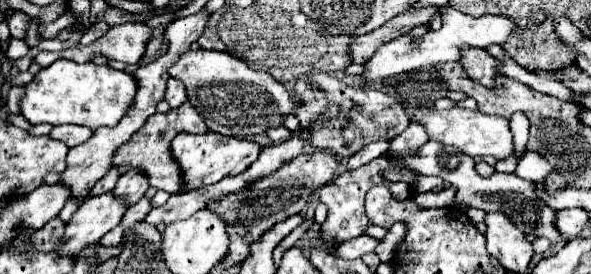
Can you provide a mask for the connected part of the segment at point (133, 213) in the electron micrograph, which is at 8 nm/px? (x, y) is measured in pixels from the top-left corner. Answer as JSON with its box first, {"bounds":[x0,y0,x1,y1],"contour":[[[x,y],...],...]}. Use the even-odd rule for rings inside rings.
{"bounds":[120,196,150,228],"contour":[[[144,196],[138,204],[134,204],[134,206],[130,206],[130,208],[126,210],[126,214],[124,214],[124,218],[122,218],[120,224],[122,224],[124,228],[130,228],[132,224],[142,222],[148,212],[150,212],[150,200]]]}

